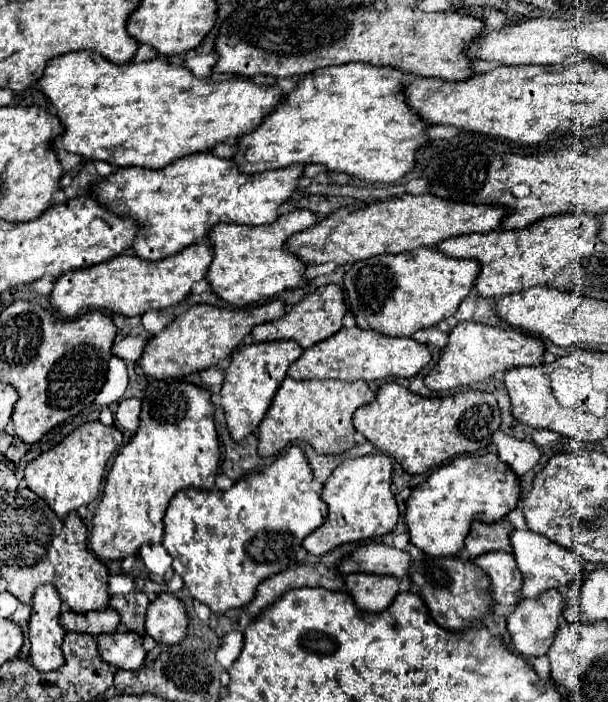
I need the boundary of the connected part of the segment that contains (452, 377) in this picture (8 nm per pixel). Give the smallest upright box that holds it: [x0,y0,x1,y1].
[424,322,544,392]

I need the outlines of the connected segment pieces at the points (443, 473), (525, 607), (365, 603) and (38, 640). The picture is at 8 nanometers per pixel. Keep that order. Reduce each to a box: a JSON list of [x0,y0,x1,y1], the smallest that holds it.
[[406,454,520,556],[506,590,562,656],[344,574,398,612],[28,584,64,672]]

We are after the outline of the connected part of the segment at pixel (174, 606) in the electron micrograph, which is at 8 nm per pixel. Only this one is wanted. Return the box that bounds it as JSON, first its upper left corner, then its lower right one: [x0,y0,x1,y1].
[146,594,188,646]

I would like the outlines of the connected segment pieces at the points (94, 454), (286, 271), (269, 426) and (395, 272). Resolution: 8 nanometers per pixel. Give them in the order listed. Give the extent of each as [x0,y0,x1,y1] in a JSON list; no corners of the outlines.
[[26,422,122,518],[206,210,316,308],[258,378,374,458],[344,248,480,336]]

